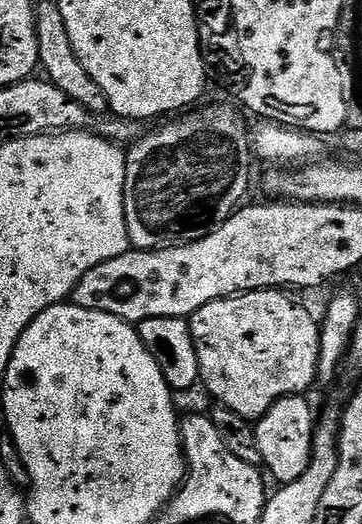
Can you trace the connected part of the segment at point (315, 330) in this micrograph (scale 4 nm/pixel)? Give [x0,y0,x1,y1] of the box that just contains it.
[188,289,321,422]

